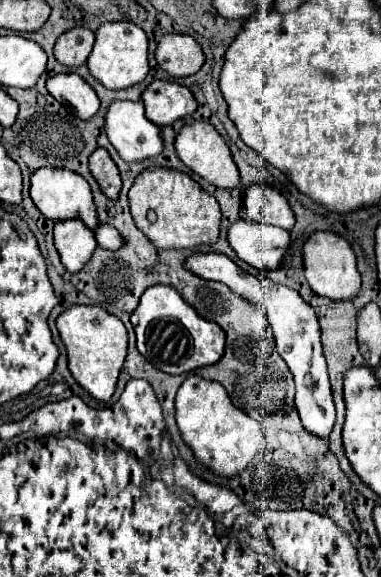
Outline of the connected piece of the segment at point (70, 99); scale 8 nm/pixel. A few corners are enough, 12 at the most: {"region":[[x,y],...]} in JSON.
{"region":[[79,74],[47,80],[49,94],[81,120],[99,112],[95,90]]}

